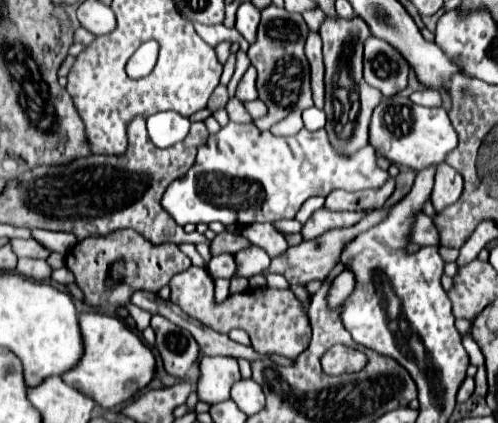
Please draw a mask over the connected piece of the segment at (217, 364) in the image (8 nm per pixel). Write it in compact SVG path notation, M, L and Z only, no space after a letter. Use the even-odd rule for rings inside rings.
M203 357L197 395L201 401L215 405L231 399L231 387L241 379L237 359L233 357Z

